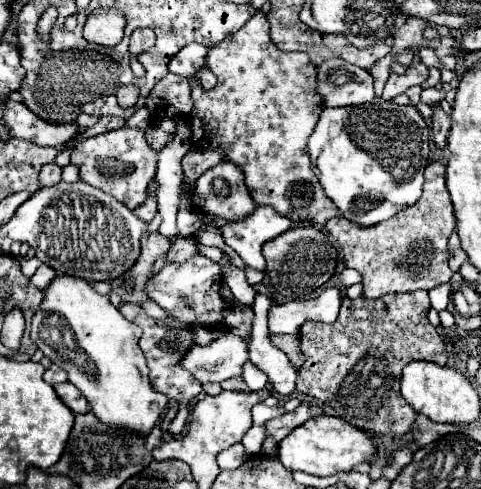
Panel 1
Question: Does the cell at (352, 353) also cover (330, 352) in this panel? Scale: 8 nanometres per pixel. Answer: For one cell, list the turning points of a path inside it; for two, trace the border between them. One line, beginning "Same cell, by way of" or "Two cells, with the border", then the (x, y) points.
Same cell, by way of (350, 363), (331, 354)

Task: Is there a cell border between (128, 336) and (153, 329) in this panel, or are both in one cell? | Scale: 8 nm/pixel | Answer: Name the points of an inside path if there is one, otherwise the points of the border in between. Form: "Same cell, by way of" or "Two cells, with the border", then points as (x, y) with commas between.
Two cells, with the border (119, 308), (121, 314), (129, 322), (138, 323), (139, 327), (143, 330), (139, 345), (149, 366), (149, 379), (152, 387)

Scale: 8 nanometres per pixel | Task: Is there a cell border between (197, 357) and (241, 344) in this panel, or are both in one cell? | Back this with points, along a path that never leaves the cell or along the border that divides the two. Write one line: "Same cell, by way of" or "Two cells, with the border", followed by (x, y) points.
Same cell, by way of (219, 353)

